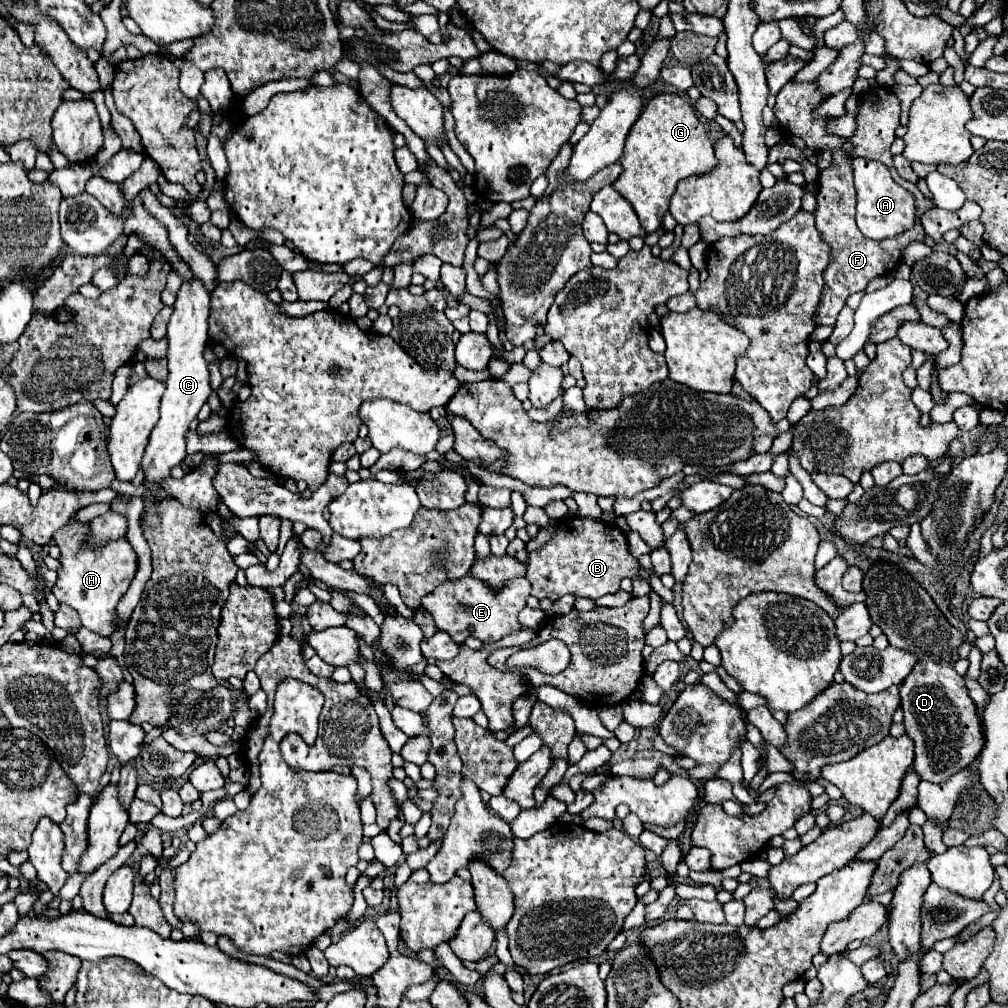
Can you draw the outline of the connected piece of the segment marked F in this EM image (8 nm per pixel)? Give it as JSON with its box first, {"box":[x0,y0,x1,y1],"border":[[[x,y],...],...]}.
{"box":[816,153,924,325],"border":[[[834,153],[832,167],[822,171],[822,177],[818,181],[820,191],[816,195],[818,209],[816,209],[816,229],[820,231],[820,237],[830,247],[830,263],[824,269],[824,289],[820,297],[820,305],[816,309],[816,325],[836,325],[836,317],[840,309],[846,305],[848,295],[856,291],[864,291],[866,285],[878,277],[888,275],[894,267],[900,265],[902,251],[912,241],[924,241],[924,229],[914,225],[906,233],[900,233],[898,237],[884,239],[884,241],[872,241],[864,237],[856,225],[856,189],[854,189],[854,177],[850,169],[850,157],[846,153]]]}

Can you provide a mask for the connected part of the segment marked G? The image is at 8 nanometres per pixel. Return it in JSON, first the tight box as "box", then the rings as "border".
{"box":[614,93,716,233],"border":[[[662,93],[646,103],[640,119],[630,129],[620,165],[624,167],[624,173],[614,181],[614,187],[632,203],[642,227],[652,233],[660,229],[678,181],[688,175],[712,171],[716,167],[716,157],[712,141],[686,97]]]}

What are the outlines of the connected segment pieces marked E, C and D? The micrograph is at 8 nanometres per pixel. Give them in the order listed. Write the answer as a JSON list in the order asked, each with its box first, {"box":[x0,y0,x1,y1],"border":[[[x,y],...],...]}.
[{"box":[420,573,530,643],"border":[[[470,573],[466,577],[444,581],[438,585],[430,595],[426,595],[420,603],[424,611],[428,611],[434,617],[434,625],[438,631],[444,631],[452,637],[456,643],[464,643],[466,637],[478,637],[480,641],[498,641],[510,633],[518,633],[522,627],[518,623],[520,609],[526,607],[526,597],[530,595],[530,585],[526,577],[514,577],[500,591],[494,591],[488,583],[472,577]]]},{"box":[142,277,212,491],"border":[[[196,277],[192,279],[192,285],[182,285],[178,299],[174,303],[174,313],[168,323],[168,381],[166,381],[166,393],[162,397],[160,407],[160,421],[154,427],[148,449],[142,459],[142,467],[146,471],[146,489],[154,491],[160,489],[160,481],[170,475],[170,467],[180,465],[186,457],[186,445],[184,445],[184,433],[188,431],[188,425],[192,419],[196,419],[202,405],[212,395],[210,387],[210,371],[208,363],[202,355],[206,343],[208,343],[208,315],[210,315],[210,293],[204,293],[200,289],[200,281]]]},{"box":[864,559,984,783],"border":[[[878,559],[870,565],[870,569],[864,573],[864,593],[866,593],[866,605],[872,621],[882,629],[882,633],[888,637],[892,647],[900,649],[912,649],[920,657],[920,665],[904,679],[904,685],[900,687],[902,695],[902,709],[904,709],[904,725],[906,735],[912,737],[916,745],[916,757],[914,757],[914,769],[916,773],[932,783],[942,783],[950,775],[962,771],[968,767],[970,761],[976,759],[976,755],[984,747],[984,733],[980,719],[976,715],[976,705],[968,695],[968,689],[964,685],[964,679],[954,671],[954,663],[958,661],[958,647],[964,641],[962,633],[948,623],[948,619],[942,615],[942,611],[936,607],[928,591],[904,569]]]}]

